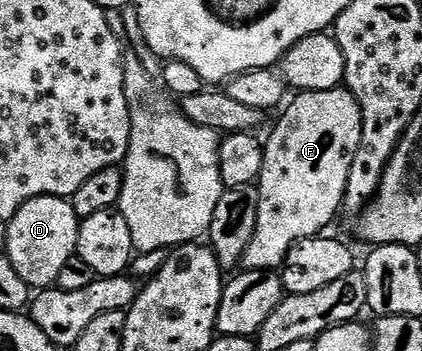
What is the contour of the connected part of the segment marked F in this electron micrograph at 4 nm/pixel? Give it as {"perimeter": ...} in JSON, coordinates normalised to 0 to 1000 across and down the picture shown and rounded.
{"perimeter":[[[801,251],[794,256],[725,256],[701,271],[704,282],[694,293],[687,288],[682,299],[664,316],[666,339],[647,359],[647,373],[637,382],[637,396],[626,396],[628,442],[623,444],[623,479],[618,501],[607,521],[609,556],[614,558],[614,615],[604,638],[604,672],[595,684],[595,695],[581,712],[581,724],[571,735],[571,758],[581,769],[642,769],[654,772],[675,755],[675,732],[685,724],[685,709],[704,689],[716,689],[720,678],[746,678],[763,664],[768,644],[780,644],[796,615],[799,598],[810,595],[818,570],[818,538],[822,536],[822,501],[832,490],[832,456],[841,456],[841,433],[851,422],[851,399],[855,396],[855,311],[841,285],[841,274],[822,254]]]}

